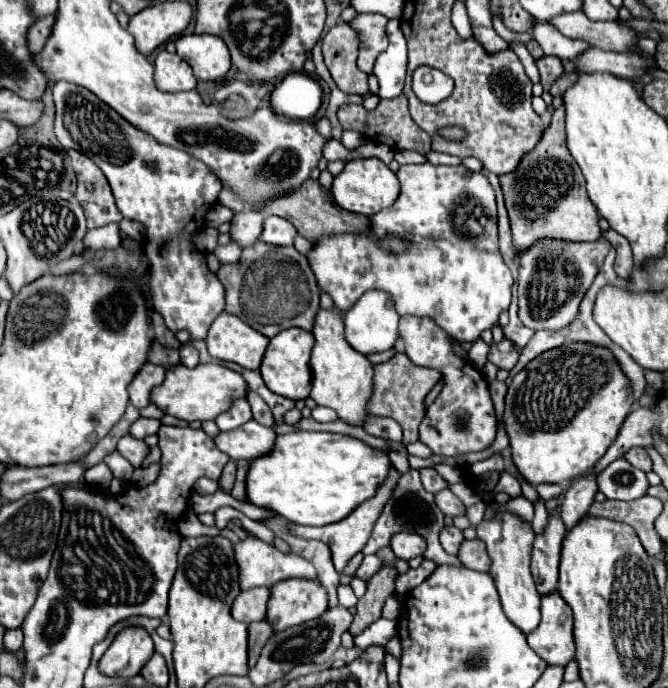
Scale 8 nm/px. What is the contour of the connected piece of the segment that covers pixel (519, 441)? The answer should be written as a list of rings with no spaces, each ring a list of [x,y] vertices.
[[[570,341],[562,347],[548,349],[532,359],[520,373],[516,373],[506,393],[504,423],[510,437],[512,461],[522,477],[532,485],[572,481],[588,473],[606,453],[634,403],[636,399],[632,383],[608,347]]]

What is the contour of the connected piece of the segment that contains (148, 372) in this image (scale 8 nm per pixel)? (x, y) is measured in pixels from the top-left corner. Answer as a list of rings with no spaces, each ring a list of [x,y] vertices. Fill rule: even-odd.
[[[146,363],[138,375],[134,377],[134,381],[130,383],[128,391],[130,391],[130,403],[136,407],[136,409],[144,409],[148,407],[152,401],[150,401],[150,395],[152,395],[152,389],[162,385],[164,381],[164,369],[160,365],[152,365],[152,363]]]

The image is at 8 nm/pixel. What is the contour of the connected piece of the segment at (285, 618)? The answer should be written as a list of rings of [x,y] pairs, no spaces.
[[[288,579],[270,591],[266,623],[274,633],[308,623],[328,609],[328,597],[318,581]]]

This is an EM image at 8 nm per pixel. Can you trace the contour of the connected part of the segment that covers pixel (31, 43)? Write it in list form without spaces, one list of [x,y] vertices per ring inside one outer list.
[[[54,15],[46,17],[42,23],[34,23],[28,31],[28,39],[26,39],[26,45],[28,45],[28,51],[30,55],[36,55],[40,53],[40,49],[44,47],[48,35],[50,35],[50,27],[52,27],[52,21],[54,21]]]

